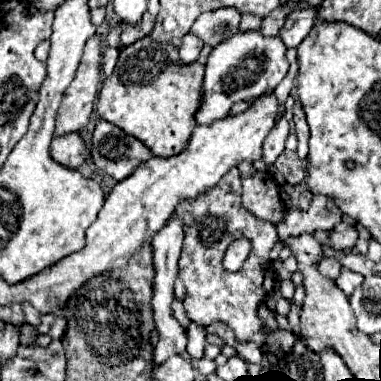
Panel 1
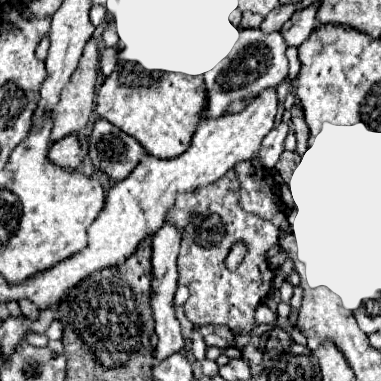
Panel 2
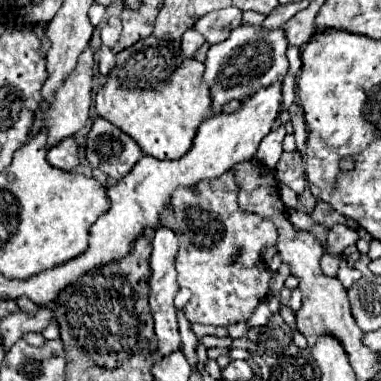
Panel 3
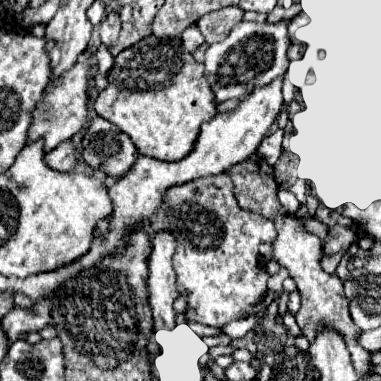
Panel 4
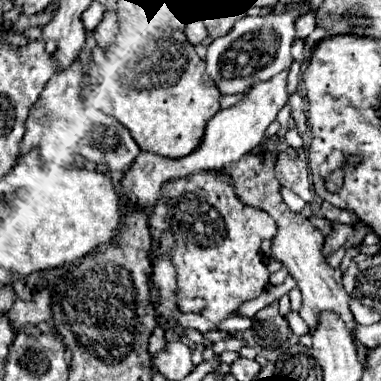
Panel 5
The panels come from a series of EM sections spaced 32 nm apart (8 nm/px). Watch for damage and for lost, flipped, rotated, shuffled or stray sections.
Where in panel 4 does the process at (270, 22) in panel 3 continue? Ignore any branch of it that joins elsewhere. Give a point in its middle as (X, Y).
(280, 13)

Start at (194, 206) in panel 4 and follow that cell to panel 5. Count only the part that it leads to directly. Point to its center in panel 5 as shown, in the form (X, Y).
(217, 241)

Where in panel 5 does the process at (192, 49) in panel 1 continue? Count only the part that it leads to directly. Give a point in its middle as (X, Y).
(197, 32)

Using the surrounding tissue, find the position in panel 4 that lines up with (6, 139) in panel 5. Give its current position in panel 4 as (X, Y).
(9, 135)

